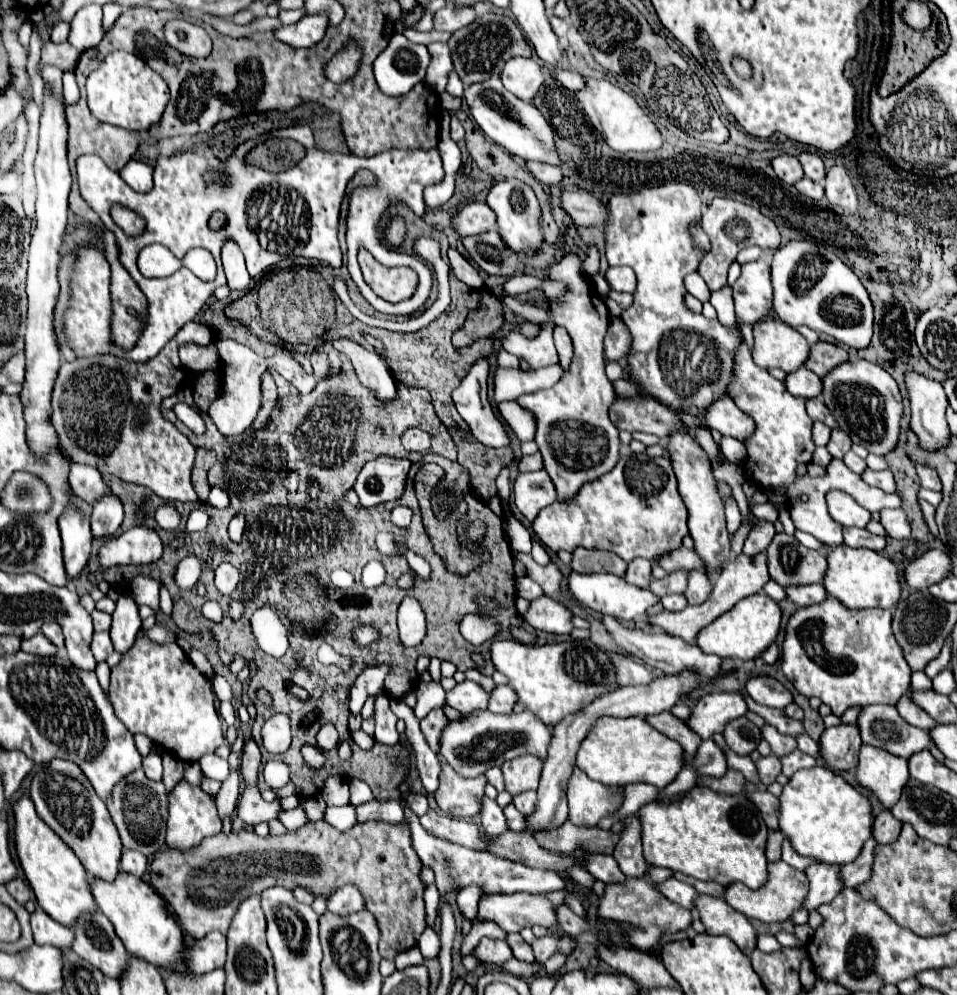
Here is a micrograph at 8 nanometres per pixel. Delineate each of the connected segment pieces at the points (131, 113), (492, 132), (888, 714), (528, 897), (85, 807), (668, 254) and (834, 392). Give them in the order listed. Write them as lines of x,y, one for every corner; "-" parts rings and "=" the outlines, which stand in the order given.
122,50
110,52
102,60
102,64
88,76
86,94
88,94
88,108
100,122
108,122
112,126
136,132
148,130
150,126
158,124
170,100
170,92
164,78
150,66
146,66
142,58
=
492,76
486,82
480,84
472,84
470,88
464,90
466,102
470,104
474,122
478,124
478,128
498,146
506,148
510,154
522,158
522,160
536,160
536,162
544,162
544,164
552,164
552,166
562,166
562,158
556,152
556,144
554,144
554,130
550,126
550,122
544,118
544,114
524,102
518,100
514,94
510,94
500,76
=
886,704
864,706
858,718
862,742
886,748
888,752
908,758
914,752
930,746
930,734
926,730
910,726
896,708
=
562,888
558,892
550,892
550,894
528,894
528,892
494,894
494,896
480,900
478,920
492,920
506,932
520,932
522,928
530,928
534,924
552,928
558,924
558,914
556,914
558,906
566,906
566,900
564,900
566,894
570,894
570,890
566,890
566,888
=
50,760
48,766
34,774
30,786
30,798
36,806
38,816
74,850
82,866
90,876
102,880
114,880
120,872
122,844
118,840
118,830
110,820
106,804
96,796
92,784
86,780
84,772
70,760
=
670,182
666,186
642,188
636,194
614,194
608,200
610,220
606,224
606,258
610,266
630,266
636,274
638,286
634,292
634,302
630,308
622,312
622,320
632,332
632,350
628,354
628,368
624,374
628,378
614,380
616,398
628,400
636,396
650,396
660,400
664,408
672,412
686,412
690,416
702,418
706,412
706,404
710,400
718,400
718,396
728,396
726,388
734,378
734,356
742,344
742,324
758,324
766,320
772,312
772,284
770,284
770,264
764,260
754,260
742,266
742,274
736,280
734,292
734,308
736,308
736,324
734,328
720,328
718,320
706,320
702,314
690,312
684,302
684,278
698,270
700,260
705,253
696,248
690,224
700,222
700,196
690,184
=
850,360
848,364
836,366
822,378
822,382
824,404
830,408
840,428
852,438
854,444
860,444
870,454
878,456
886,456
896,448
904,404
898,384
884,368
866,360

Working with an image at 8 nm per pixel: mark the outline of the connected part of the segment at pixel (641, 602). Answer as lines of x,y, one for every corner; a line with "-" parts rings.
572,572
570,574
570,592
586,608
590,608
594,612
600,612
600,614
610,614
614,618
628,620
628,622
632,622
640,616
646,616
648,608
660,602
660,598
654,596
650,590
642,590
638,586
632,586
624,578
618,578
618,576
608,574
608,572
606,574
578,574
578,572

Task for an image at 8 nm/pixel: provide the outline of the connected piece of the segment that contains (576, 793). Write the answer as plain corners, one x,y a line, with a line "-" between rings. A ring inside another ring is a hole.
574,766
568,780
570,822
578,826
596,826
604,816
614,814
624,796
610,796
610,786
590,780
578,766

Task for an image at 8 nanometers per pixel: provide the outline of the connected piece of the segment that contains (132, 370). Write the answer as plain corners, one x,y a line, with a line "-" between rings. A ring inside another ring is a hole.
188,322
178,332
178,336
160,350
160,354
156,354
152,360
144,364
114,358
110,354
96,358
80,358
62,364
52,394
52,424
60,436
62,454
72,464
86,464
92,468
96,466
100,474
112,474
124,482
146,486
166,502
200,502
190,482
196,448
160,414
160,402
166,396
176,394
186,384
188,372
180,364
178,348
188,342
208,346
212,342
212,330
202,322

